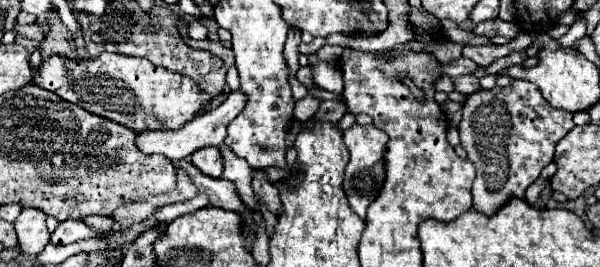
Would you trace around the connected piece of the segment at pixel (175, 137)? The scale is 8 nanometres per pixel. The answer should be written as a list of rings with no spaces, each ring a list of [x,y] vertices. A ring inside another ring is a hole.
[[[233,91],[217,109],[195,117],[193,121],[185,123],[185,127],[179,127],[177,131],[141,131],[137,135],[137,147],[147,155],[149,153],[161,153],[169,159],[185,159],[201,147],[221,145],[225,141],[225,135],[227,135],[227,125],[239,115],[243,105],[245,105],[245,95],[241,91]]]

